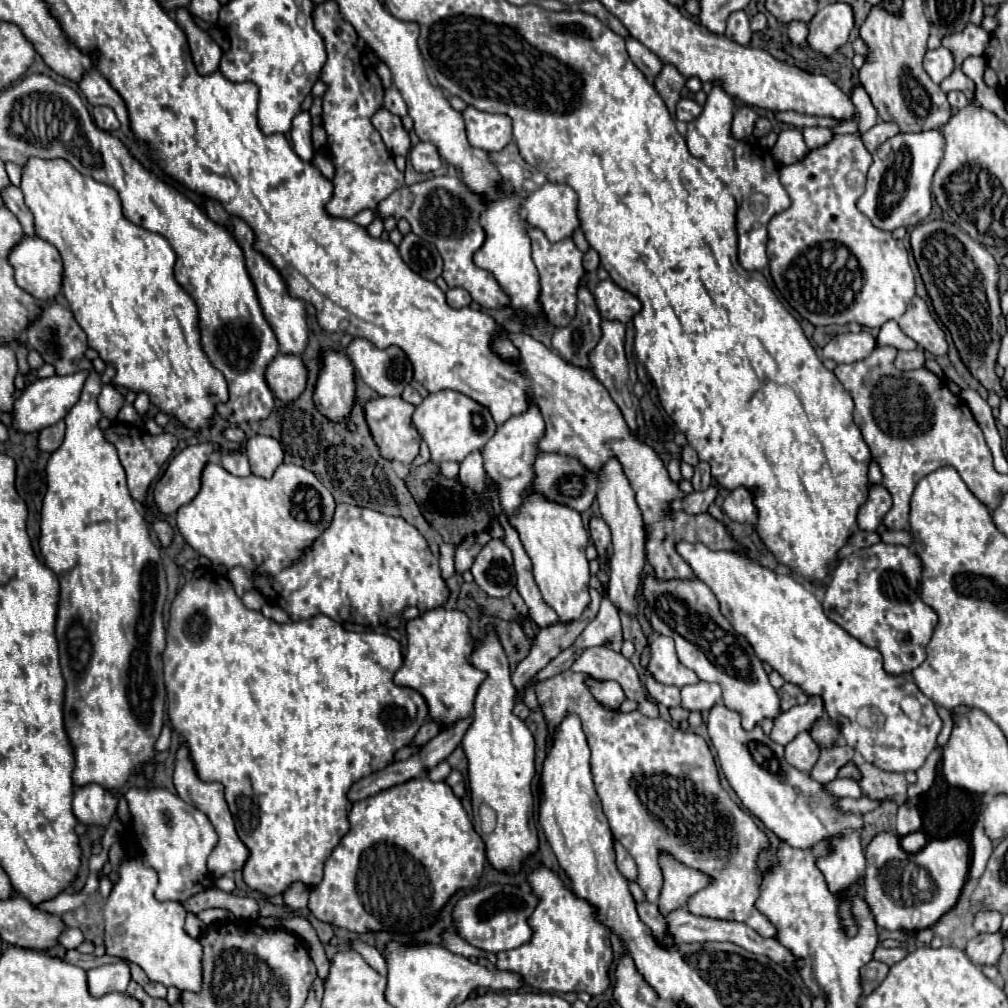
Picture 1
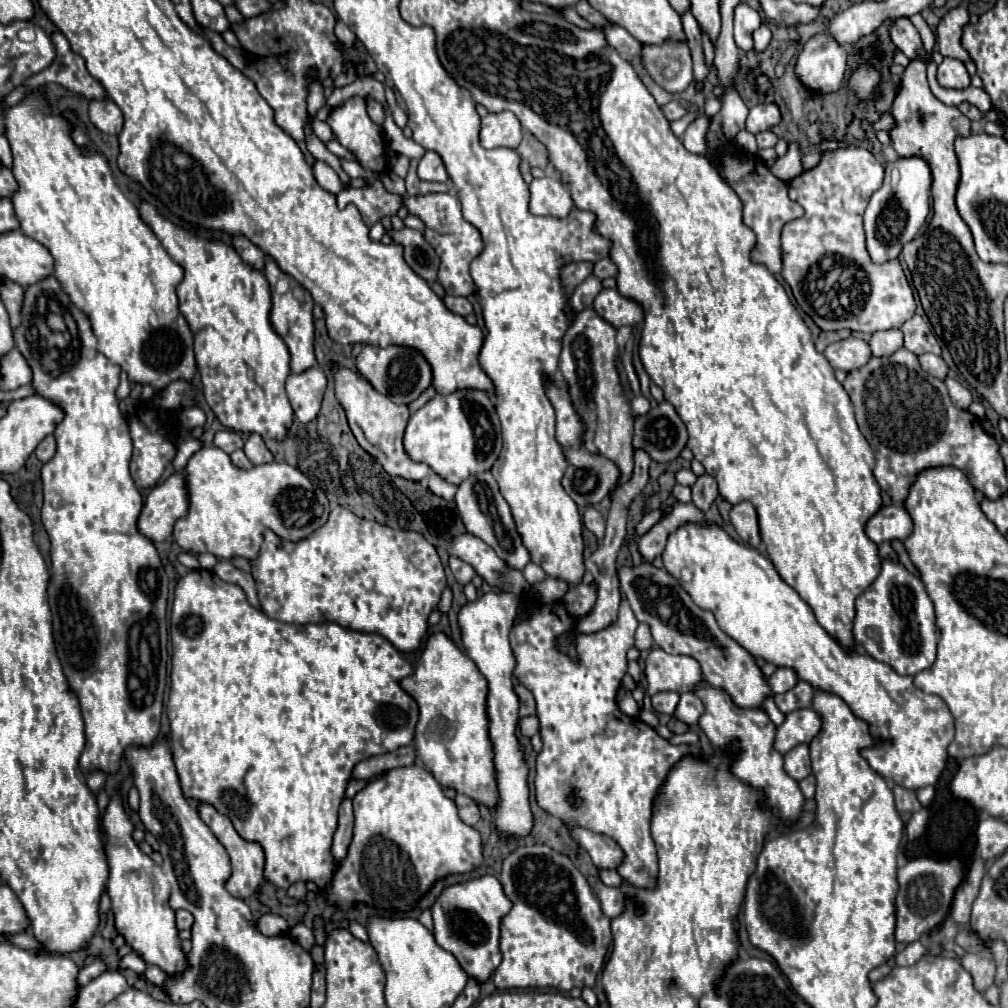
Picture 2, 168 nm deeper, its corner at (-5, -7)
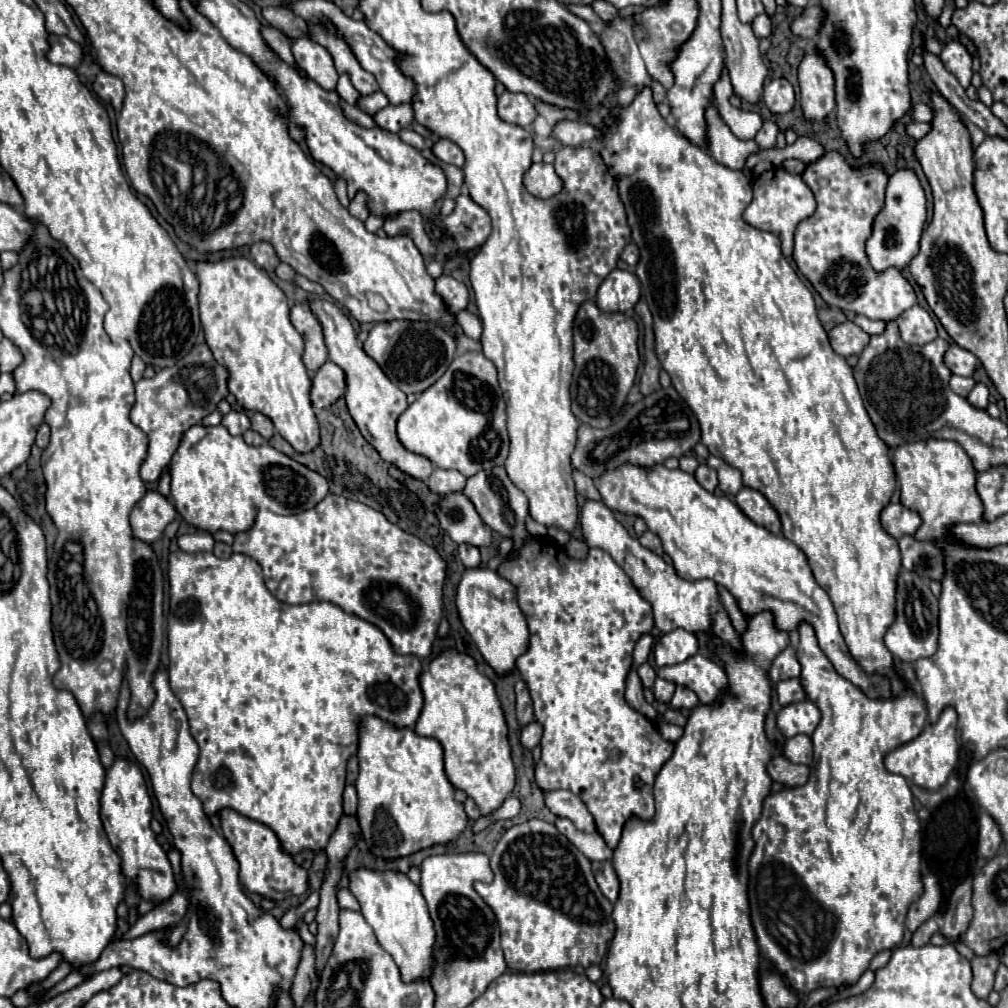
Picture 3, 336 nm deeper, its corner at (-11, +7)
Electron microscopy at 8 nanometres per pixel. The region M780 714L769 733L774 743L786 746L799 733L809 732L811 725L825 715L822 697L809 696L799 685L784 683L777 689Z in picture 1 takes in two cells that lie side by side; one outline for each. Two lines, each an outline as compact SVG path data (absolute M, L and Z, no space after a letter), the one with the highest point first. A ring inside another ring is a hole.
M784 683L780 689L777 689L780 703L780 712L788 711L794 705L800 705L808 701L809 695L803 691L799 685Z
M809 696L806 703L794 705L775 717L769 737L774 743L786 746L799 733L809 732L811 725L823 715L825 715L825 707L822 697Z

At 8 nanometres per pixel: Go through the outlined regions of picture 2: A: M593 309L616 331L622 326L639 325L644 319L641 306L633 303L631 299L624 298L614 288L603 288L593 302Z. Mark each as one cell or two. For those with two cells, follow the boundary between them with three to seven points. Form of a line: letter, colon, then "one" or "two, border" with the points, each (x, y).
A: one

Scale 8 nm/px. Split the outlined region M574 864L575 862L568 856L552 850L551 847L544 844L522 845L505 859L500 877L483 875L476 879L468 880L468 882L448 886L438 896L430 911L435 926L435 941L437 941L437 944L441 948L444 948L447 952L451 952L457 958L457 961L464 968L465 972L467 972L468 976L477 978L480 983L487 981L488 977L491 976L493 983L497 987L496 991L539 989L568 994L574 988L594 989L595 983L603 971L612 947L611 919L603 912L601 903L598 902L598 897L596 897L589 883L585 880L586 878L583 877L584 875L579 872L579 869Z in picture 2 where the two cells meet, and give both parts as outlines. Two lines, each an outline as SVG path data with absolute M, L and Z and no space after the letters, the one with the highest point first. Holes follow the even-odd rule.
M540 843L522 845L515 849L510 856L505 859L505 862L503 862L502 872L498 879L503 885L505 895L513 901L513 908L511 908L511 911L505 915L503 920L501 920L500 950L502 952L502 959L501 964L498 964L498 968L495 969L494 973L491 975L492 981L497 987L496 991L539 989L568 994L569 991L574 988L594 989L595 983L603 971L612 947L611 919L603 912L601 903L598 902L598 897L596 897L589 883L585 880L586 878L583 877L584 875L579 872L579 869L577 869L574 864L575 862L573 862L568 856L552 850L551 847Z
M483 875L476 879L468 880L468 882L448 886L438 896L430 911L435 926L435 941L441 948L451 952L457 958L457 961L467 972L468 976L477 978L480 983L487 981L488 977L498 968L498 964L501 964L501 920L511 911L511 908L513 908L513 901L505 895L503 885L496 876Z

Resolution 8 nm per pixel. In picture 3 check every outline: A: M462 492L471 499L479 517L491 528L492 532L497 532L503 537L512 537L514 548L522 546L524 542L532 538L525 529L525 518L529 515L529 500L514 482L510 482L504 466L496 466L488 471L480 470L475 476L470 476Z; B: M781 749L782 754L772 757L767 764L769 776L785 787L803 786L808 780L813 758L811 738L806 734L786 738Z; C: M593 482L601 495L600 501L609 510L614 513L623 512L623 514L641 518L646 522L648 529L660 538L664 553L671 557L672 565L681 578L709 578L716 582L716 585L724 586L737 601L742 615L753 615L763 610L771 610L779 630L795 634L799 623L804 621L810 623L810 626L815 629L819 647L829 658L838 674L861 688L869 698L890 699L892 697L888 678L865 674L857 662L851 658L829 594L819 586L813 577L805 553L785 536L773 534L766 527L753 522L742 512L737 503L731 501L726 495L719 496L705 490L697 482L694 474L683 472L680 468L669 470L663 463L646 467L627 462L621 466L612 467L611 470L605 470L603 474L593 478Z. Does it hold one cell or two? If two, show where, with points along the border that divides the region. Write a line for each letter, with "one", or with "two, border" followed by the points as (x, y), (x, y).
A: one
B: two, border (781, 754), (794, 763), (805, 764), (809, 767)
C: one

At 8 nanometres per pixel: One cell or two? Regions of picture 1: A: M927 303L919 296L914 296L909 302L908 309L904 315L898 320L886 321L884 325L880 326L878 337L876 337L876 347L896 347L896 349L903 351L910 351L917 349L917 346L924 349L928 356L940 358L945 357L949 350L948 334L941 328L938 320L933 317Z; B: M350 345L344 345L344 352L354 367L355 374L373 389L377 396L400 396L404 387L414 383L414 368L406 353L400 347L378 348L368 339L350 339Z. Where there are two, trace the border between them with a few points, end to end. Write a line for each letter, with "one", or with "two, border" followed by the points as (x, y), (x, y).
A: two, border (897, 320), (899, 328), (917, 345)
B: one

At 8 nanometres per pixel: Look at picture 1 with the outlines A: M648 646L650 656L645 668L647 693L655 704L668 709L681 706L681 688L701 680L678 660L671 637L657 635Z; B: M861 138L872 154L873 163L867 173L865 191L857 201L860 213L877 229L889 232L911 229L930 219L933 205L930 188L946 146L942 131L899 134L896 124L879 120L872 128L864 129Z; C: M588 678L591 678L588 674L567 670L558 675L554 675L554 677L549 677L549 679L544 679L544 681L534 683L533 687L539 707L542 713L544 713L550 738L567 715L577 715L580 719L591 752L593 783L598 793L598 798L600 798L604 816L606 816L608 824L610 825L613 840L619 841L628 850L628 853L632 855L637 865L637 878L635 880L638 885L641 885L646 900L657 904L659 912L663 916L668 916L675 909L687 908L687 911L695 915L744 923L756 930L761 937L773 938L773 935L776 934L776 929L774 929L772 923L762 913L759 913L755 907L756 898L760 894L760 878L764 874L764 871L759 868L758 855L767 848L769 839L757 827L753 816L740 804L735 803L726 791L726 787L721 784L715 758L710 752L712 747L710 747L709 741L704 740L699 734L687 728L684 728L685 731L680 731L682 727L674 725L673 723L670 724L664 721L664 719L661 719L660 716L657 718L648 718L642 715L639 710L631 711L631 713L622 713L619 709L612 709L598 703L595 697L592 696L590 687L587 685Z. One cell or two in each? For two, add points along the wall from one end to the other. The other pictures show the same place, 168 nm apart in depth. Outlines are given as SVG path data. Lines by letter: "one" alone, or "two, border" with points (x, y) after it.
A: two, border (646, 673), (660, 683), (680, 688)
B: two, border (898, 134), (896, 133), (882, 142), (871, 153)
C: two, border (657, 903), (662, 886), (658, 854), (663, 849), (712, 878), (686, 902), (687, 907)

